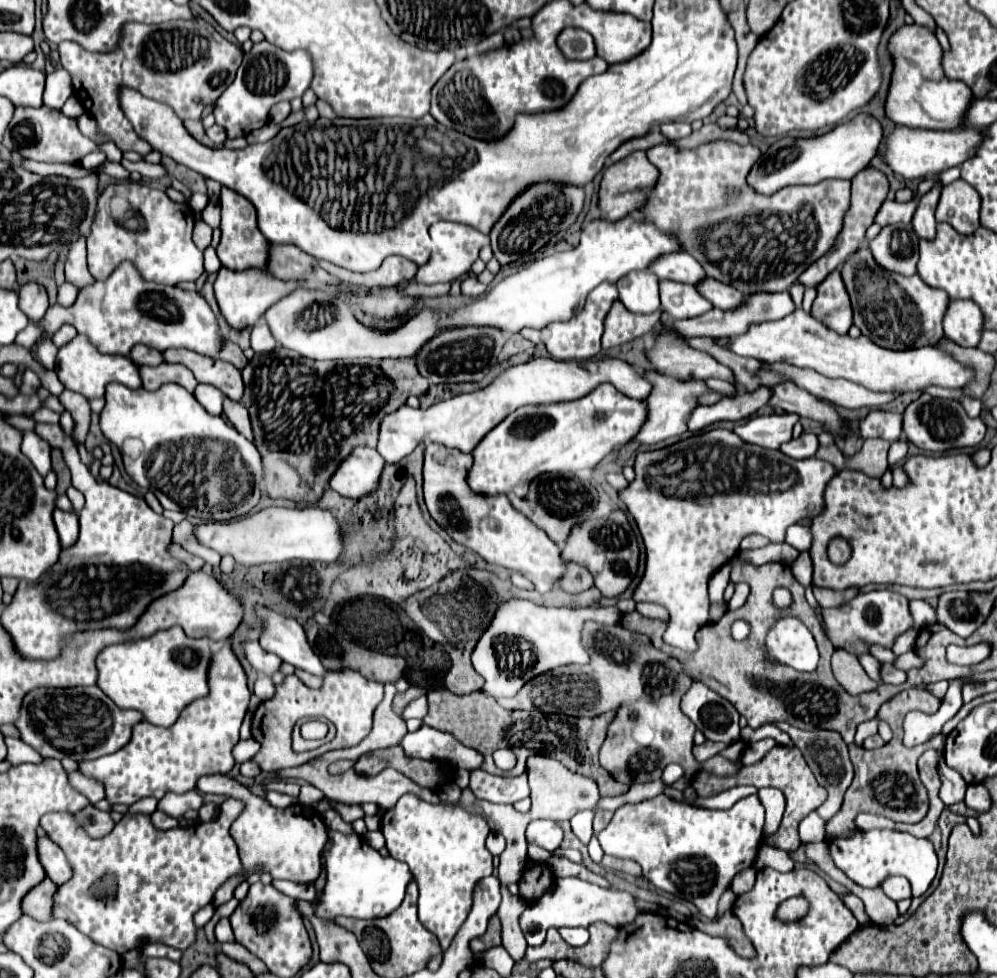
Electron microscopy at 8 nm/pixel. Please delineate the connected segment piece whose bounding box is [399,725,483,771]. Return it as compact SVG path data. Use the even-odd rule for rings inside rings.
M423 725L417 733L407 733L401 743L407 757L417 759L439 759L447 761L457 769L477 769L483 761L481 753L461 745L453 735Z

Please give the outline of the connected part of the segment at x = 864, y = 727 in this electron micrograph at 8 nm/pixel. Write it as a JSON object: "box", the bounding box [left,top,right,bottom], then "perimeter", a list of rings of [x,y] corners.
{"box":[855,716,879,745],"perimeter":[[[876,716],[875,719],[871,719],[871,721],[867,721],[867,723],[861,723],[861,725],[857,727],[857,735],[855,735],[855,741],[857,741],[857,745],[861,745],[865,737],[869,737],[869,735],[877,733],[877,725],[879,725],[878,716]]]}

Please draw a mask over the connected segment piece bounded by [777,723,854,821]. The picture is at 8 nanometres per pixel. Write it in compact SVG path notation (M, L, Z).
M777 723L777 727L783 729L797 747L801 747L803 757L805 757L809 769L813 771L815 779L819 781L821 787L827 789L827 801L817 809L817 813L825 821L831 819L839 811L839 807L843 803L843 795L845 795L845 791L851 785L854 777L854 767L850 761L848 747L845 745L845 741L841 739L839 733L833 733L833 731L815 731L815 733L809 733L809 731L795 729L789 723Z

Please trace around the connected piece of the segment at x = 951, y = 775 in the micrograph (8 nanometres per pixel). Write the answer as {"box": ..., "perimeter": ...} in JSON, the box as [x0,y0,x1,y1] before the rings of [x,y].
{"box":[937,751,967,807],"perimeter":[[[939,751],[937,769],[939,769],[939,775],[941,775],[941,791],[939,791],[941,801],[943,801],[947,807],[953,805],[953,803],[963,801],[967,783],[965,783],[965,779],[963,779],[957,771],[953,771],[951,767],[945,765],[945,761],[943,761],[943,751]]]}

